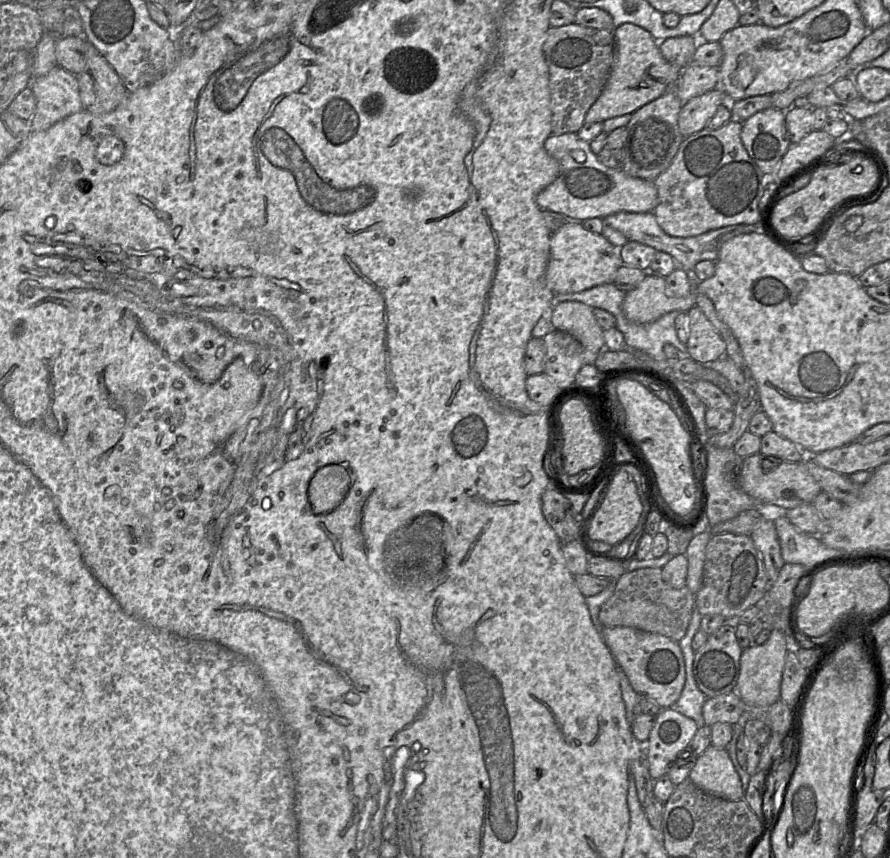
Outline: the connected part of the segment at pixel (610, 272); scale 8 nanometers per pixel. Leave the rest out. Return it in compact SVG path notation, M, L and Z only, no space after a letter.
M566 222L550 237L550 256L546 269L546 282L554 294L577 293L592 287L612 283L614 276L623 265L619 248L612 245L602 234L593 233L583 227L582 222Z

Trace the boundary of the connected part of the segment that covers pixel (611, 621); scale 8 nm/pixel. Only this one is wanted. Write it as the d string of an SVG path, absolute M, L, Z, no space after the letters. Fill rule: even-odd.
M641 568L620 576L612 596L601 606L598 618L603 627L636 628L679 642L686 634L694 606L695 595L688 587L675 589L666 584L661 568Z

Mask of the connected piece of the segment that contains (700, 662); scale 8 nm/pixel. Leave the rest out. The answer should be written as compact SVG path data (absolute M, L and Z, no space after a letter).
M726 622L715 633L708 635L705 644L694 652L692 673L698 688L707 698L736 691L743 649L735 635L735 623Z

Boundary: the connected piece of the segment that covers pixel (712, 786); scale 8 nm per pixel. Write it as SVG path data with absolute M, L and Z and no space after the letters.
M708 746L696 759L688 779L715 797L729 801L744 799L740 777L725 749Z

